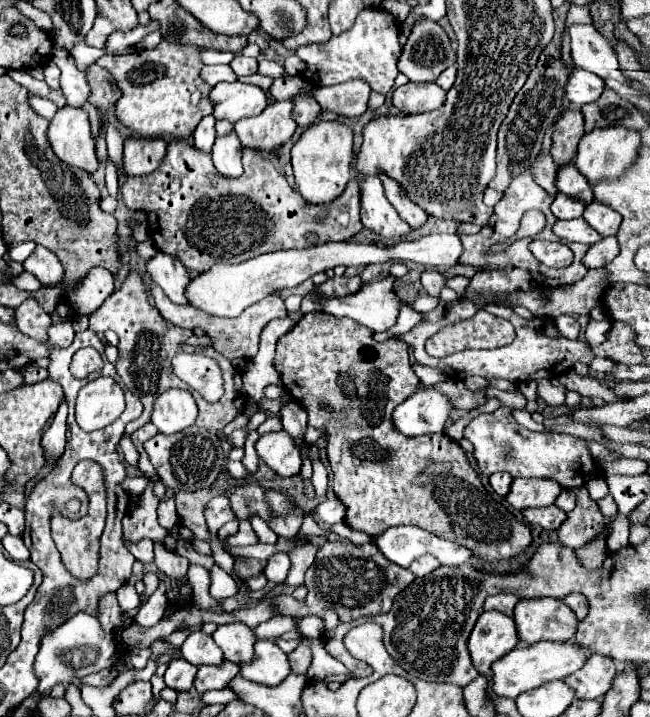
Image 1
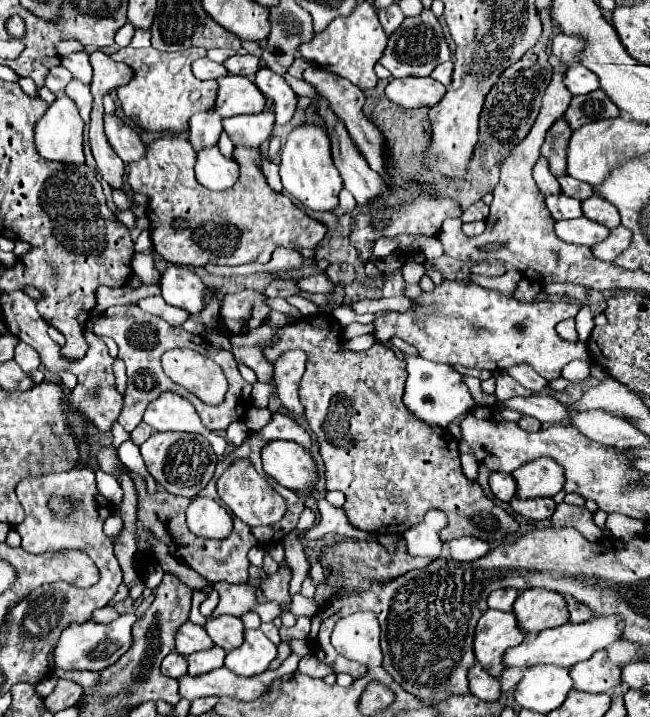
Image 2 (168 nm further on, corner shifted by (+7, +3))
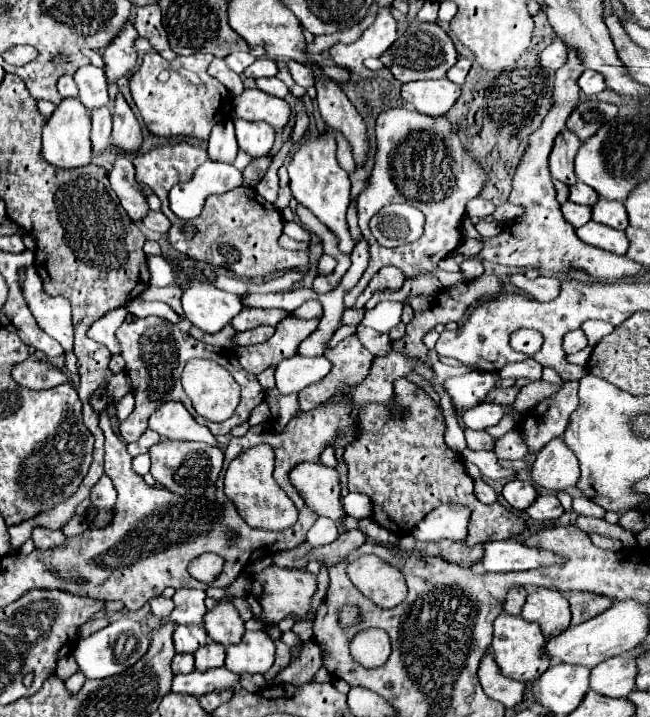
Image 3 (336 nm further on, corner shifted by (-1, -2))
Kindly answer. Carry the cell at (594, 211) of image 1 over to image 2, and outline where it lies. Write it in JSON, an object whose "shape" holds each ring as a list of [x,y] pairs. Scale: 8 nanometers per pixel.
{"shape":[[[592,195],[586,201],[582,201],[582,211],[588,219],[592,219],[596,223],[602,223],[608,229],[614,229],[614,227],[620,225],[618,209],[610,201],[602,199],[600,195]]]}

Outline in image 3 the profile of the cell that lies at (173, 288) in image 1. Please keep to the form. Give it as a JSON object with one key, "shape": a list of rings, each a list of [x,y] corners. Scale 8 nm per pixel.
{"shape":[[[192,282],[182,294],[182,308],[186,320],[202,332],[214,334],[240,312],[242,300],[208,282]]]}

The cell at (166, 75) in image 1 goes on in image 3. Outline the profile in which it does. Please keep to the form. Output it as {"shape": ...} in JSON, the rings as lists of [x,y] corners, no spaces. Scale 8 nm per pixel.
{"shape":[[[148,52],[142,58],[140,68],[130,78],[130,92],[146,128],[154,136],[168,138],[194,134],[200,140],[208,140],[212,126],[216,122],[224,122],[224,118],[230,118],[232,98],[228,88],[206,72],[212,60],[212,54],[192,54],[166,60],[158,52]]]}

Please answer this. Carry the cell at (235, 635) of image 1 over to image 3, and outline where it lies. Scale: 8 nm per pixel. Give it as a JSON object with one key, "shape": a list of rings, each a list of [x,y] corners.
{"shape":[[[220,602],[214,610],[206,612],[204,628],[208,632],[208,638],[222,646],[238,644],[244,636],[244,620],[232,604],[224,602]]]}

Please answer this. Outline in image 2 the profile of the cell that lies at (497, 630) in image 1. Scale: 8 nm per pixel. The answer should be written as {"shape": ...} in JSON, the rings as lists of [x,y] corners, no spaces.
{"shape":[[[488,609],[476,627],[474,637],[474,653],[476,659],[484,665],[484,669],[492,677],[500,677],[504,673],[502,657],[506,649],[516,647],[524,641],[524,633],[518,627],[514,613]]]}

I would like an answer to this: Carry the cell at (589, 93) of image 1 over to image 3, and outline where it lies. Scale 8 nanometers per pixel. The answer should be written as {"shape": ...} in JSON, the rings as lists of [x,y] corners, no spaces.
{"shape":[[[586,70],[586,72],[580,76],[578,86],[580,86],[580,90],[582,90],[586,96],[594,96],[594,94],[600,94],[600,92],[606,90],[604,78],[600,78],[600,74],[596,74],[594,70]]]}

